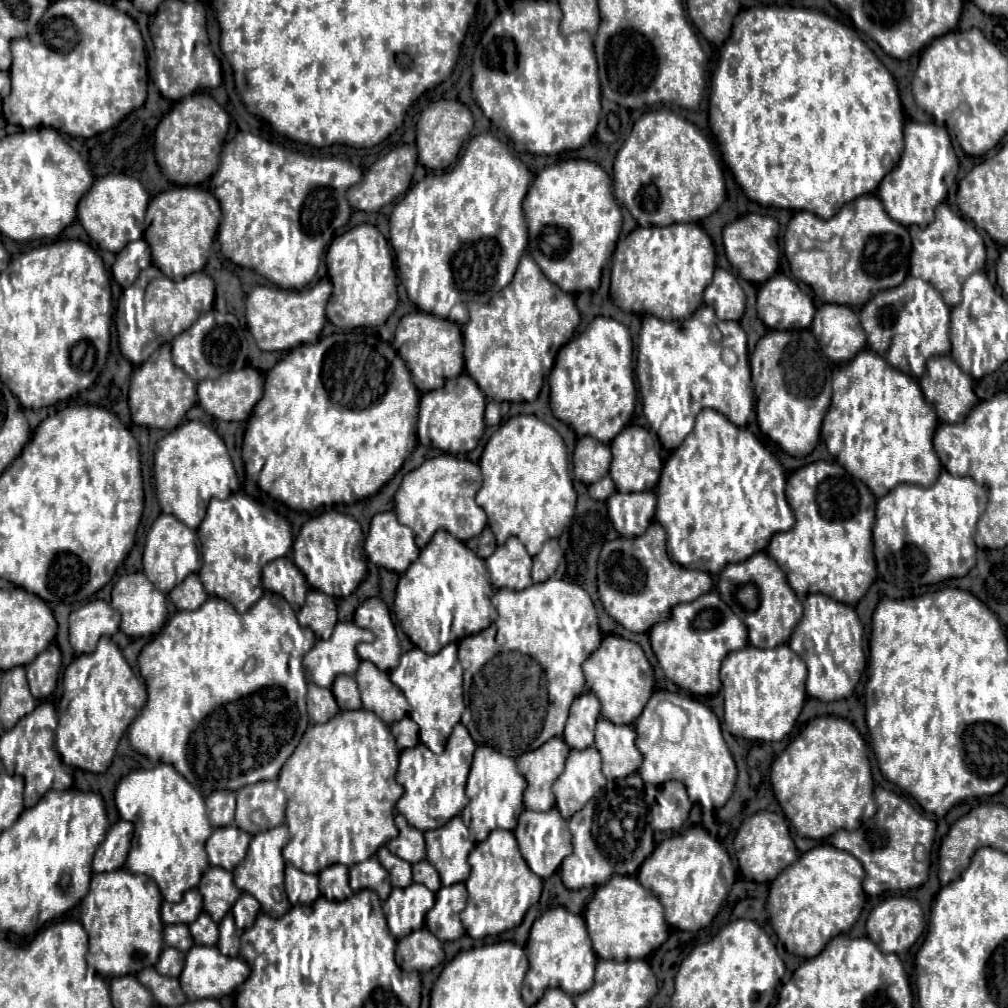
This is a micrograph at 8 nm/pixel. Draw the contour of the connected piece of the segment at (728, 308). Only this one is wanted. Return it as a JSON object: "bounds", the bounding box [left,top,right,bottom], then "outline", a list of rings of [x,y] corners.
{"bounds":[704,269,746,321],"outline":[[[716,269],[712,283],[704,291],[704,303],[716,311],[718,319],[738,321],[744,313],[746,297],[730,271]]]}

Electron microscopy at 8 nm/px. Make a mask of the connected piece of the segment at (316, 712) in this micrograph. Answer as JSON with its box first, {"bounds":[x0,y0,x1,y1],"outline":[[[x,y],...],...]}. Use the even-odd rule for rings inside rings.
{"bounds":[306,683,338,723],"outline":[[[308,683],[306,703],[308,703],[310,723],[326,723],[332,715],[338,713],[338,705],[332,691],[326,687],[318,687],[314,683]]]}

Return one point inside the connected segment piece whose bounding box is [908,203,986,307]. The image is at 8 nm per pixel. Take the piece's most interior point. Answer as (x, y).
(944, 253)

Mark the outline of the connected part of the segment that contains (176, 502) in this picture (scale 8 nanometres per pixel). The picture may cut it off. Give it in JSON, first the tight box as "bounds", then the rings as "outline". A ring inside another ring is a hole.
{"bounds":[154,421,238,529],"outline":[[[186,421],[180,427],[176,427],[172,433],[168,433],[156,447],[154,453],[154,479],[156,479],[156,497],[160,501],[160,507],[164,513],[176,515],[186,527],[196,529],[200,521],[204,519],[208,504],[212,497],[230,497],[238,491],[238,477],[232,477],[232,463],[228,463],[230,455],[224,445],[224,441],[216,435],[214,429],[210,429],[200,421]]]}

